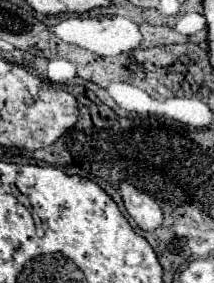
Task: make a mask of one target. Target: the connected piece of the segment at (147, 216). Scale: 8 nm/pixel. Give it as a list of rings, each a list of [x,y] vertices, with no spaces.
[[[123,180],[119,190],[129,216],[135,220],[135,224],[141,230],[155,230],[157,226],[161,226],[163,214],[161,214],[161,208],[153,202],[153,198],[149,198],[147,194],[141,194],[129,180]]]

